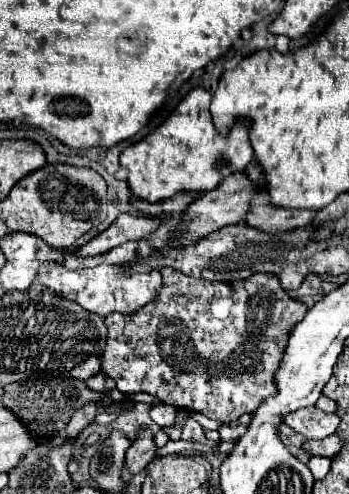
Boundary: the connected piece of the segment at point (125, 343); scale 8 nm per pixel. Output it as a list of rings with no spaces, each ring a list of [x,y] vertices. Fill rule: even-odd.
[[[171,267],[161,269],[163,277],[163,287],[155,293],[155,299],[151,303],[147,303],[145,307],[141,307],[139,311],[133,311],[131,315],[119,315],[119,313],[111,313],[105,317],[105,325],[109,329],[107,335],[107,349],[103,355],[103,373],[107,373],[115,383],[117,389],[123,393],[149,393],[157,399],[161,399],[165,405],[171,405],[175,409],[191,409],[193,413],[203,413],[209,419],[215,419],[219,423],[233,423],[237,421],[241,415],[245,413],[253,413],[255,407],[259,407],[259,403],[263,403],[263,399],[269,399],[271,395],[275,395],[275,369],[279,369],[283,351],[287,347],[287,337],[291,333],[291,329],[303,319],[303,315],[307,313],[307,305],[289,297],[279,279],[275,279],[275,275],[267,275],[267,273],[259,273],[259,275],[251,275],[249,279],[243,281],[231,281],[231,283],[209,283],[209,281],[201,281],[201,279],[193,279],[189,275],[183,275]]]

